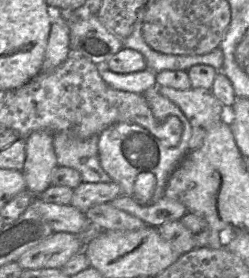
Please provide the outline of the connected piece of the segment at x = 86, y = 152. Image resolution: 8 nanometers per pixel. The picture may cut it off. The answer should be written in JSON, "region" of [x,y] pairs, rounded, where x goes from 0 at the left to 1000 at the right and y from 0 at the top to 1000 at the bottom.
{"region":[[[237,475],[217,486],[213,525],[229,594],[309,612],[329,655],[430,658],[450,651],[398,583],[390,486],[349,500],[313,500]]]}

